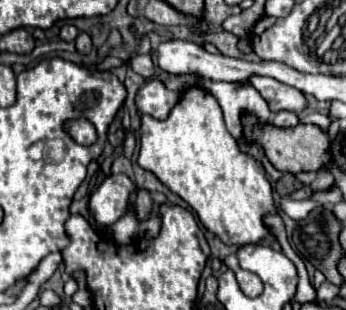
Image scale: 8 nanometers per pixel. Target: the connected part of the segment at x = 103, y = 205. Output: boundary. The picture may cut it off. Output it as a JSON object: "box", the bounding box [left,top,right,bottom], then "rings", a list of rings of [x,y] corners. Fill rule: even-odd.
{"box":[90,174,134,228],"rings":[[[112,174],[90,194],[90,210],[98,226],[108,228],[126,212],[128,194],[134,188],[126,174]]]}

